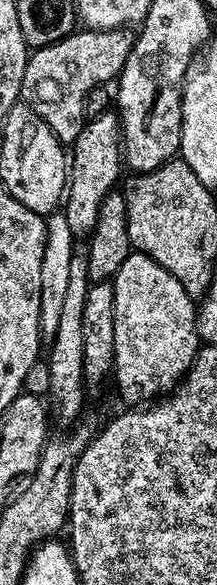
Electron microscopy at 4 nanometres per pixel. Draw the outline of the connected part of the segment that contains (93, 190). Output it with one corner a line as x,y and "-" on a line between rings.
106,109
101,116
86,122
79,137
71,144
71,170
67,180
67,198
63,214
71,228
74,239
92,236
101,202
118,186
117,178
123,172
121,149
121,121
113,109

